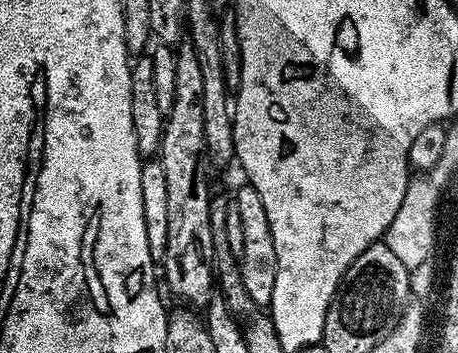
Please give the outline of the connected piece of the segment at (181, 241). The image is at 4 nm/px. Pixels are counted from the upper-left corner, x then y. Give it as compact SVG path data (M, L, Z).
M190 41L179 43L175 55L177 64L177 96L173 108L163 124L163 139L159 145L157 161L165 168L169 207L169 236L161 274L167 277L167 286L180 298L180 303L191 308L203 308L213 297L216 272L213 235L210 227L209 208L213 188L207 183L209 163L205 150L205 108L201 84L201 68Z

